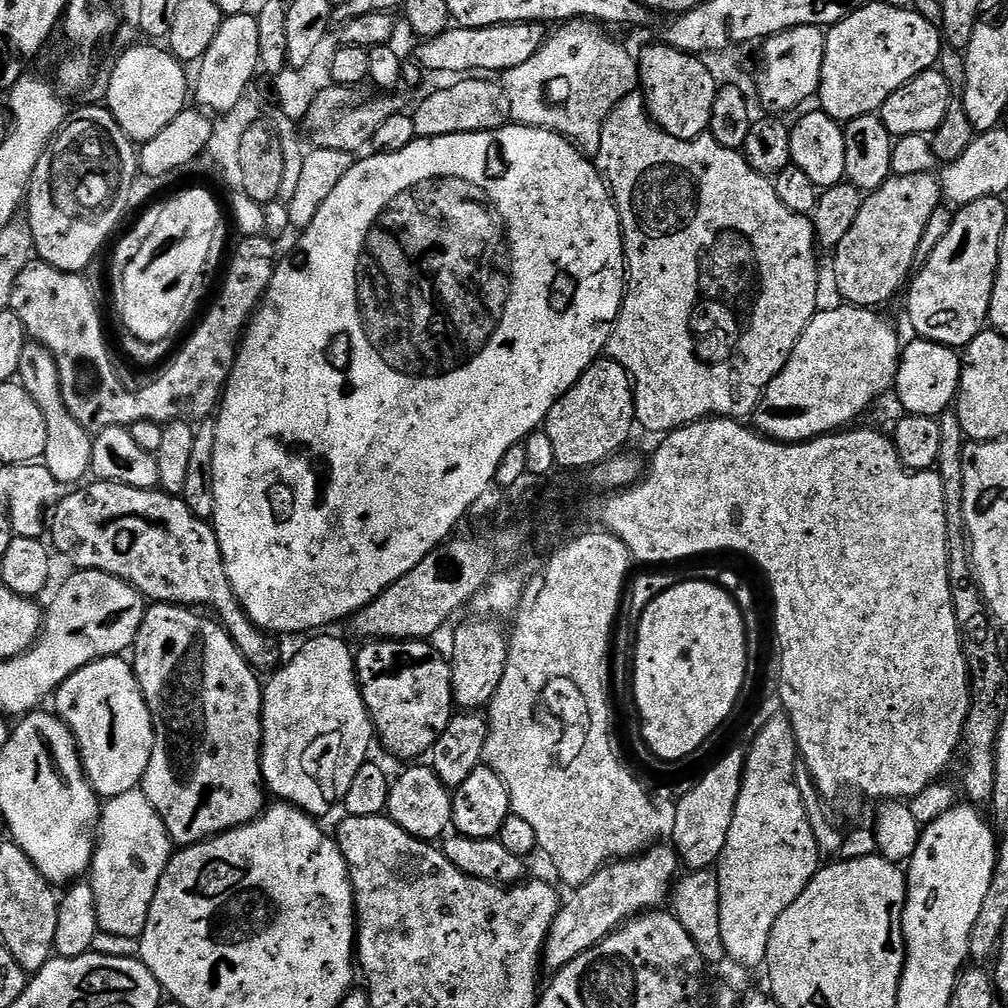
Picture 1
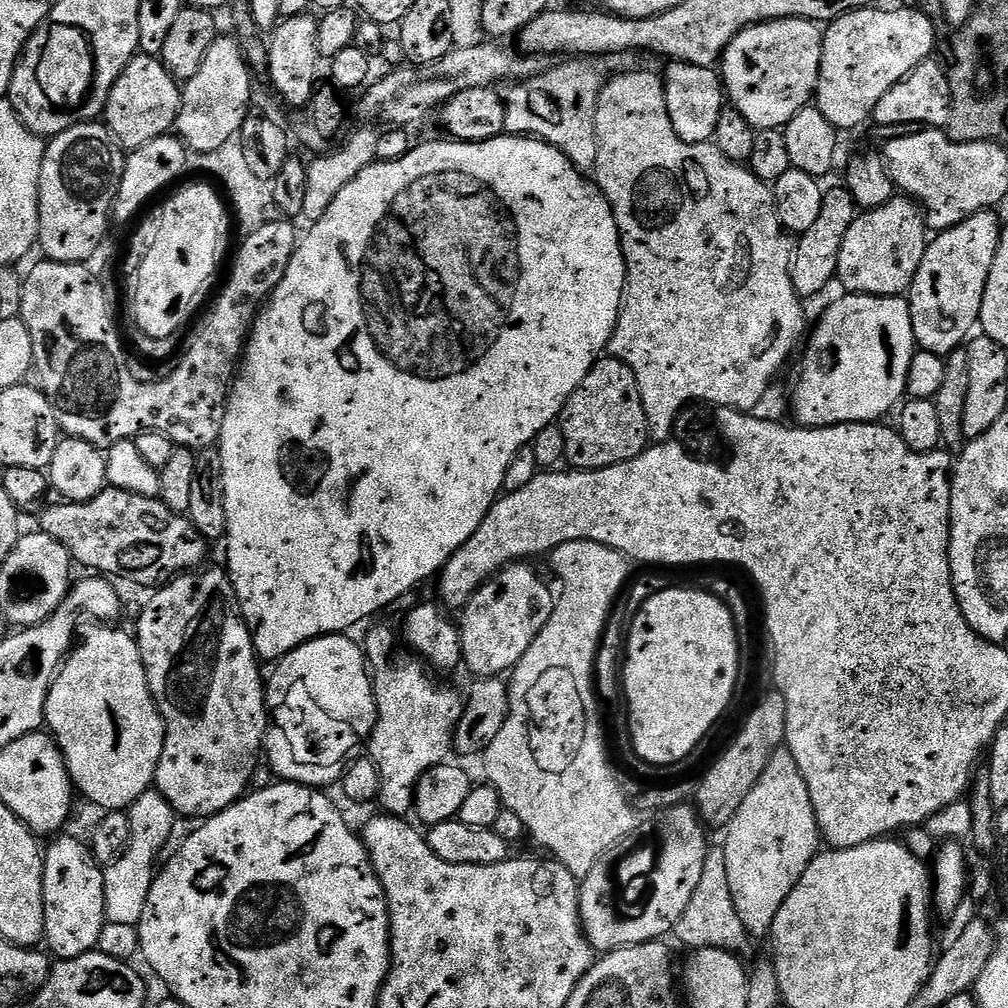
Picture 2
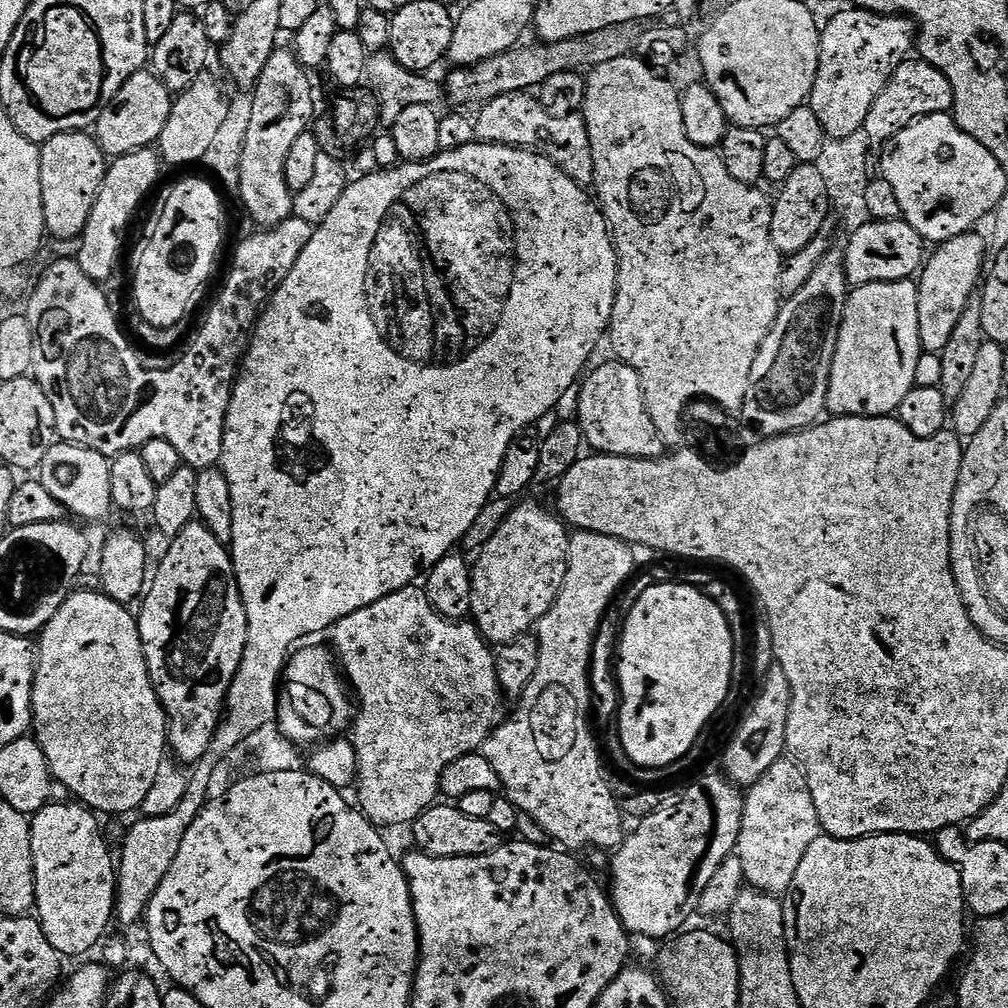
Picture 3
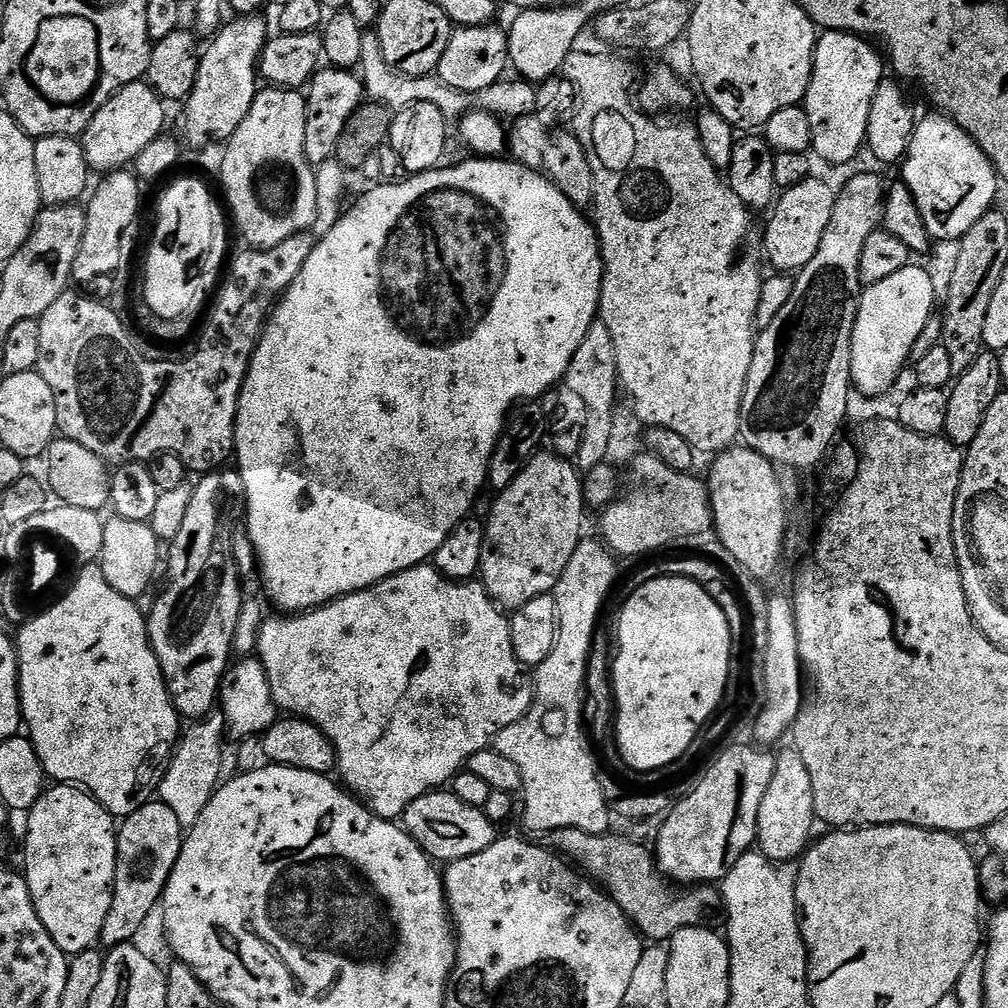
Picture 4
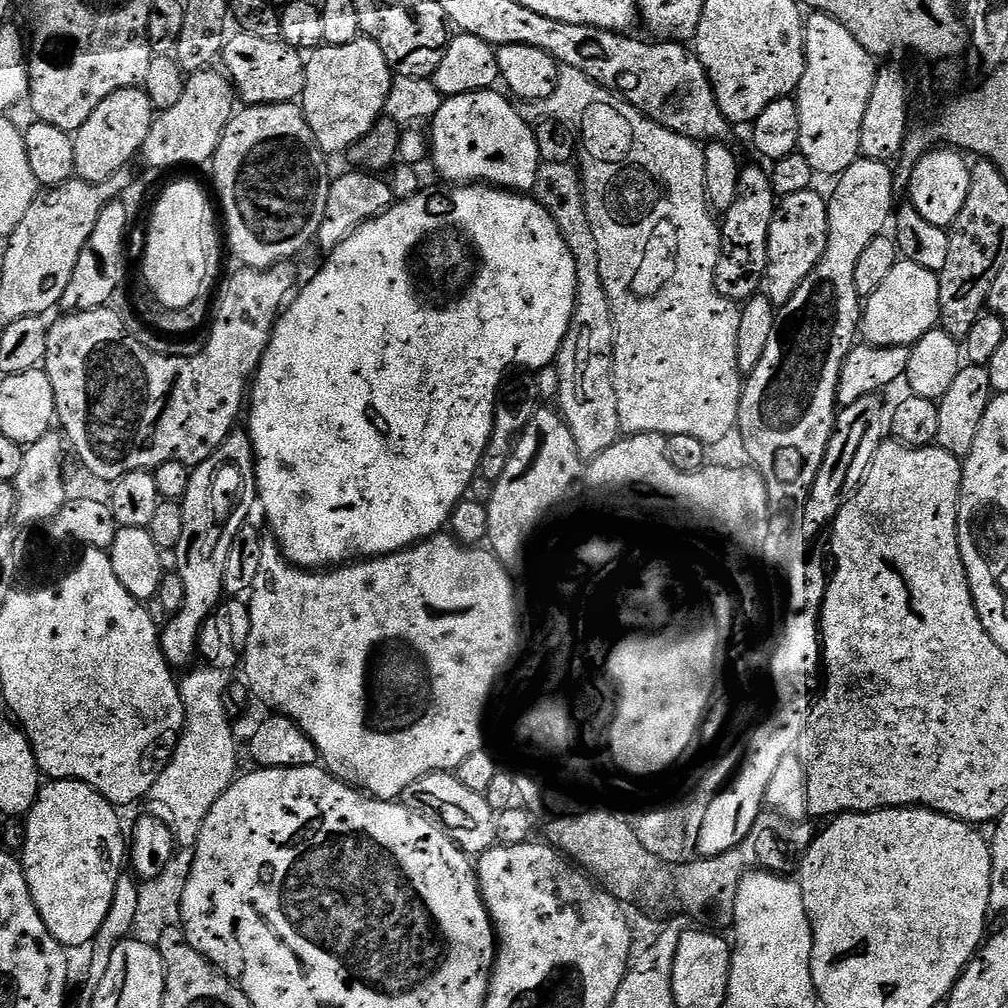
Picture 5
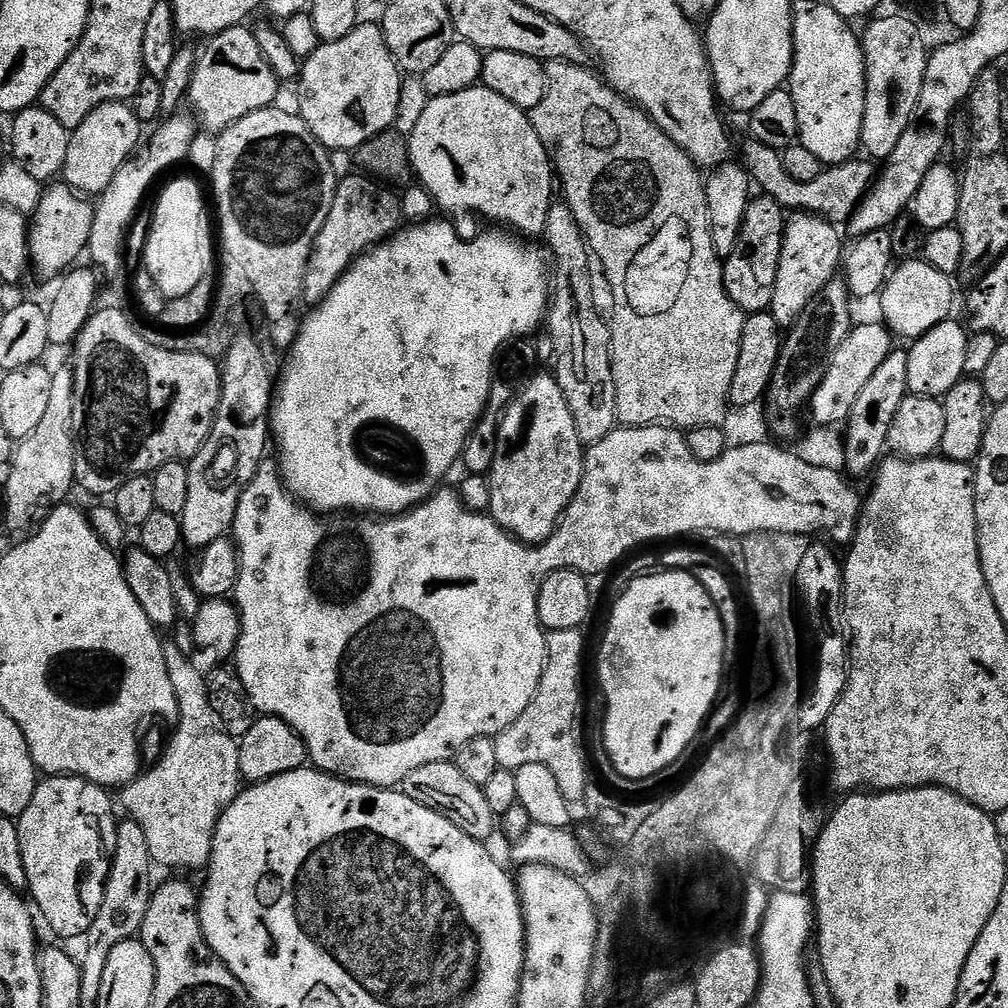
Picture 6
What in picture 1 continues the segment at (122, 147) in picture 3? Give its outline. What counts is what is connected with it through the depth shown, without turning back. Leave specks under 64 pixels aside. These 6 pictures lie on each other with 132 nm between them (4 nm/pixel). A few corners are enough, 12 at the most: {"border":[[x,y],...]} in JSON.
{"border":[[167,47],[123,49],[107,73],[109,114],[136,146],[190,100]]}

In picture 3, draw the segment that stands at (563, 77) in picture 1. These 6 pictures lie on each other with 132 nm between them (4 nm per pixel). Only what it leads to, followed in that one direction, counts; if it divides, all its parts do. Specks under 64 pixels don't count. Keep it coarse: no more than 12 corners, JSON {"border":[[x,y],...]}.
{"border":[[528,94],[474,116],[477,141],[547,156],[594,181],[583,115],[551,115]]}

